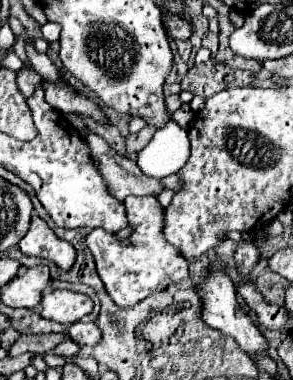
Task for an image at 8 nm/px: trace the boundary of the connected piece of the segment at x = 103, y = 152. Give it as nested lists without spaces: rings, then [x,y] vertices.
[[[90,128],[82,130],[80,134],[84,136],[92,158],[98,160],[98,172],[106,180],[108,192],[114,198],[124,200],[130,194],[134,194],[134,196],[160,194],[160,190],[162,190],[160,180],[156,180],[152,176],[146,176],[136,166],[136,162],[132,162],[132,160],[120,156],[118,152],[114,152],[112,146],[102,136],[92,132]]]

